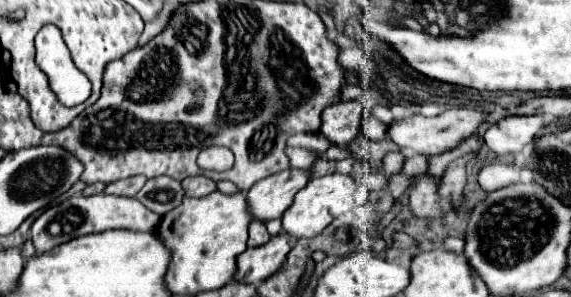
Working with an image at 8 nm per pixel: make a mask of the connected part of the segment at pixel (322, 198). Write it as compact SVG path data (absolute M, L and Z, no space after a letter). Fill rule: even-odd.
M327 174L321 178L311 178L305 188L295 194L293 204L283 214L283 228L297 238L315 238L319 236L337 216L353 208L357 184L351 176L345 174Z

